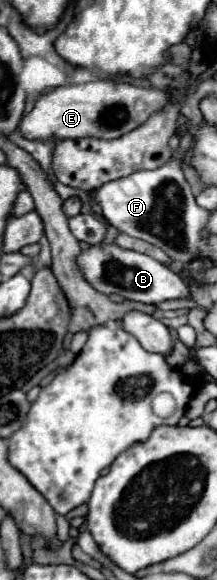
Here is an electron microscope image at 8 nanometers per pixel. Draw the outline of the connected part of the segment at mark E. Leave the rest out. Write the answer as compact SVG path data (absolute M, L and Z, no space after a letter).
M91 81L83 85L61 85L43 93L31 113L21 115L17 133L29 141L57 143L63 139L117 139L137 129L147 121L147 117L169 103L169 95L159 89L143 89L131 83L117 81Z

